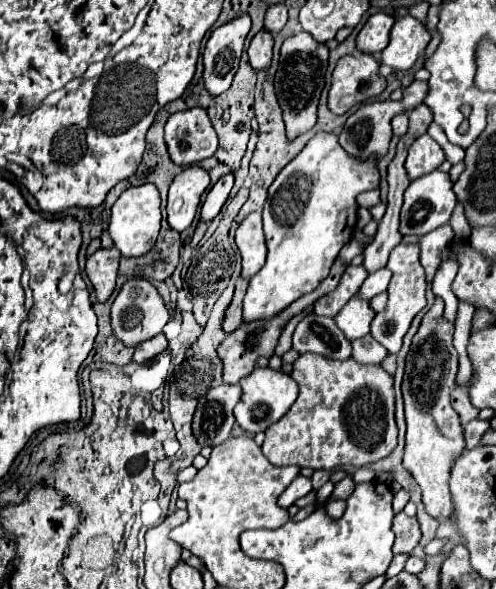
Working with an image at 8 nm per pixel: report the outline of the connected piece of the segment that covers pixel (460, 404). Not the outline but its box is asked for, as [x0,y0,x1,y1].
[451,386,479,424]

